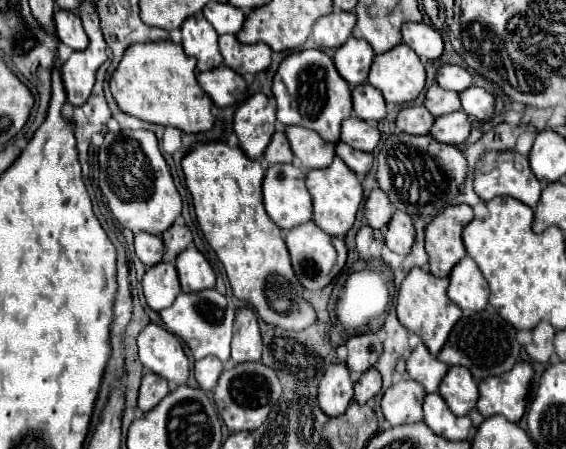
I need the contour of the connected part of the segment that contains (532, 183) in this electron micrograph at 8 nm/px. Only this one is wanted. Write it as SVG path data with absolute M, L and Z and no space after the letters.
M514 150L486 152L476 164L474 190L484 202L488 202L496 196L512 196L512 198L518 198L520 202L524 202L526 206L534 208L538 204L538 198L542 192L542 182L538 182L538 178L534 178L534 172L530 170L528 158L524 158L522 154L518 154Z

